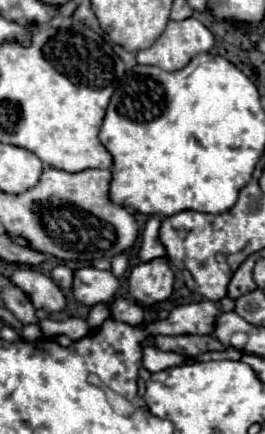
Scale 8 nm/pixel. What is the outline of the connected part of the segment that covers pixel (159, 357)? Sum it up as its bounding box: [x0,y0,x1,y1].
[142,346,192,372]

